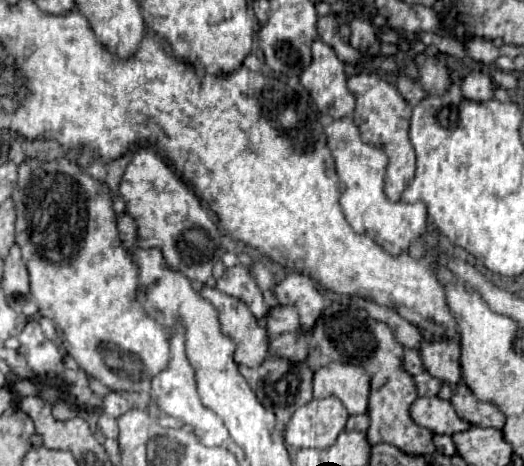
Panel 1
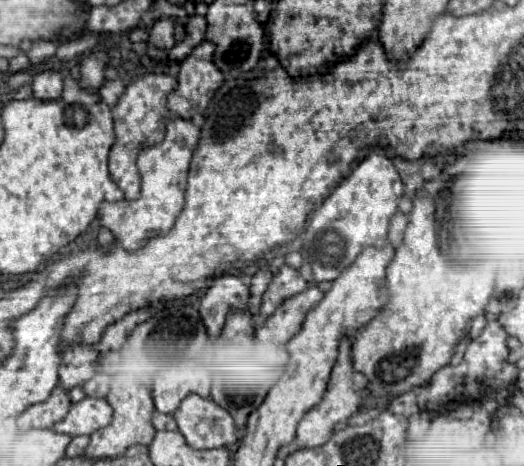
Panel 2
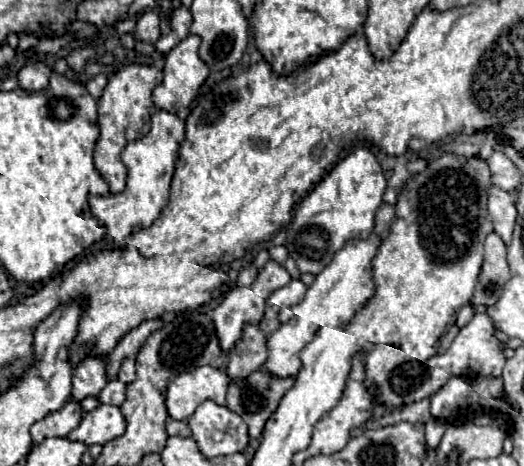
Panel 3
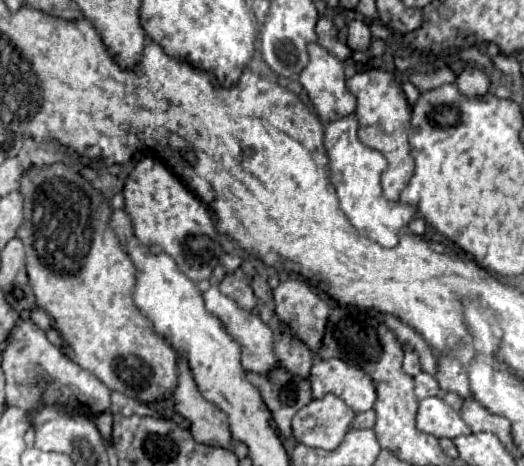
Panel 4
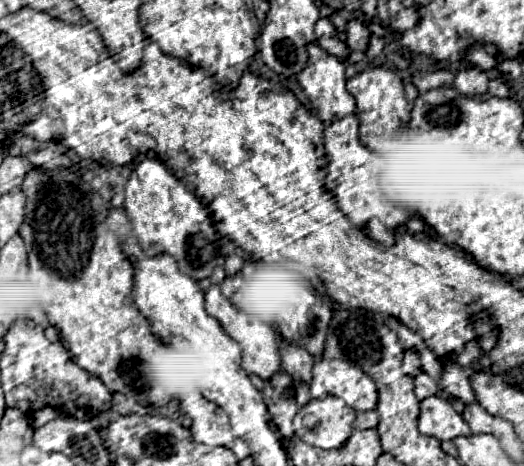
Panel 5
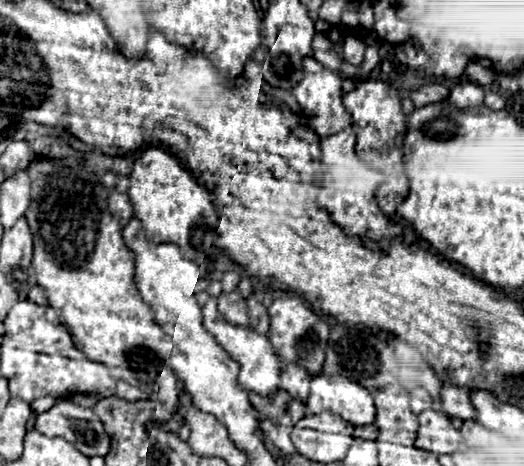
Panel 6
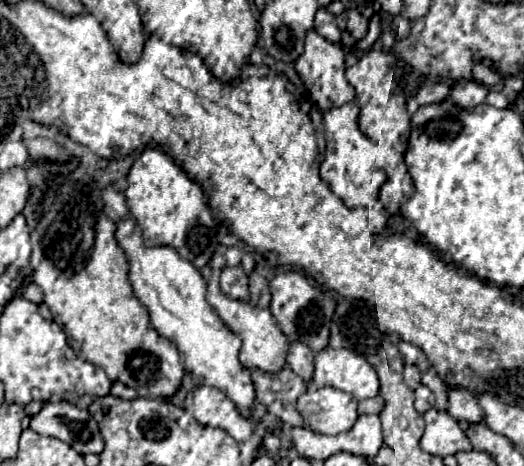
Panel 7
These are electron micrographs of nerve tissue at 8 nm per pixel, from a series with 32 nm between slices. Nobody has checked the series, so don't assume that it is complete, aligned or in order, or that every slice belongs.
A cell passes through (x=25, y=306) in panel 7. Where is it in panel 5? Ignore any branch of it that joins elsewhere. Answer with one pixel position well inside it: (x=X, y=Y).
(x=34, y=374)

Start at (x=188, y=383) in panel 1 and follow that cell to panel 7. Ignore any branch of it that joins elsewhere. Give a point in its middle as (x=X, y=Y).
(x=211, y=409)

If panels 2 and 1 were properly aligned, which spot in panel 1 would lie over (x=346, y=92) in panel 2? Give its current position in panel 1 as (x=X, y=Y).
(x=177, y=92)

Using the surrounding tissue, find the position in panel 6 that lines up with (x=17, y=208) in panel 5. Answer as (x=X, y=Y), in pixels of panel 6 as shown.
(x=21, y=194)

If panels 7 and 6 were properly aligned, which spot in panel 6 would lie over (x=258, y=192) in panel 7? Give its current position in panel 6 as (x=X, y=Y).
(x=255, y=219)

